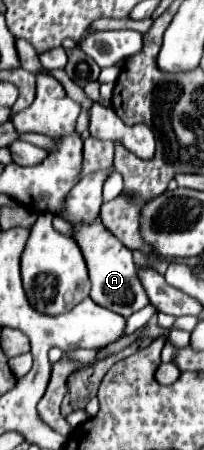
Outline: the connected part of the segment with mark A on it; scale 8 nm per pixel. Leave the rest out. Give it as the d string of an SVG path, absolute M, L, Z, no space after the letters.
M100 217L94 219L94 223L72 223L72 239L78 243L78 247L84 255L90 283L92 283L90 297L94 303L98 303L122 317L130 317L134 311L140 311L142 307L146 307L150 303L148 295L138 279L132 251L126 249L110 231L106 231L106 227L100 223Z

